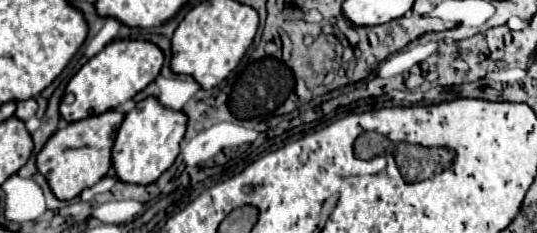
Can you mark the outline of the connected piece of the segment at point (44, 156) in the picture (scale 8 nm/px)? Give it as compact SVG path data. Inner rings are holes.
M107 110L103 114L95 114L85 120L69 122L49 138L49 142L37 156L37 168L49 180L49 186L59 200L77 198L85 188L91 188L109 172L111 148L121 122L123 122L121 112Z

